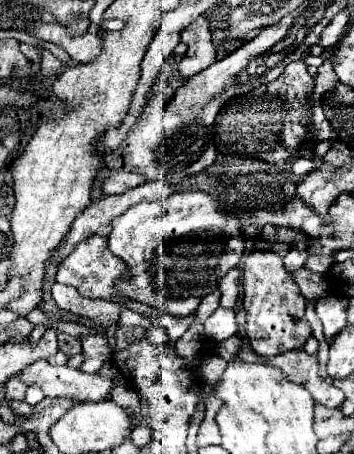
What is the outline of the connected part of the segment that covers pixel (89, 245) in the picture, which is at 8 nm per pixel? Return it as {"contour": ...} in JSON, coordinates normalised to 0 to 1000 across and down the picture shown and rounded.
{"contour":[[[257,520],[257,529],[240,529],[234,537],[223,537],[223,546],[167,581],[167,599],[155,617],[189,630],[206,630],[240,656],[353,665],[353,661],[336,661],[336,648],[325,648],[325,634],[319,634],[319,621],[331,617],[331,608],[347,608],[347,604],[359,608],[359,590],[347,590],[347,577],[308,555],[302,524]]]}

